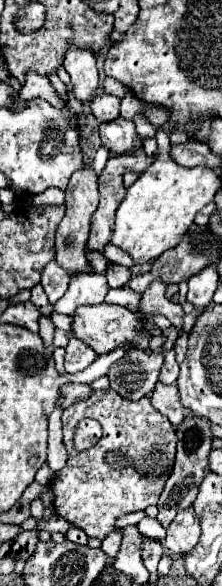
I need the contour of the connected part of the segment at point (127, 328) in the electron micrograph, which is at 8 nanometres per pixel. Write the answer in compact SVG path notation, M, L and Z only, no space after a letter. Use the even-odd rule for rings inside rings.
M101 303L101 305L83 305L83 307L77 307L75 315L73 315L73 325L71 325L71 335L81 339L83 343L87 343L97 355L103 355L103 353L109 353L117 347L121 347L123 343L131 343L133 347L145 351L149 349L149 339L151 335L147 333L149 329L137 329L137 319L139 315L121 307L121 305L107 305L107 303Z

